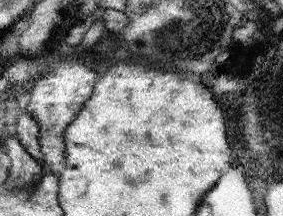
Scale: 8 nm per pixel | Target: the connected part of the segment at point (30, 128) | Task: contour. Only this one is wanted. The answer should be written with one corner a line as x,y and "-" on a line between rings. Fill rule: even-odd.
24,92
18,98
18,106
20,110
24,110
24,114
18,116
18,124
16,124
16,136
22,142
22,146
26,148
26,152
44,168
44,160
42,160
42,152
40,152
40,142
38,142
38,132
40,132
40,124
34,120
32,114
26,112
26,106
30,104
30,92

